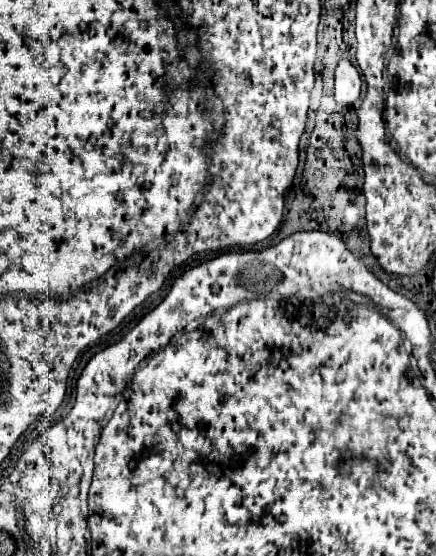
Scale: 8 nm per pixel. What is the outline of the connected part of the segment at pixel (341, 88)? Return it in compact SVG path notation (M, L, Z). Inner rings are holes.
M342 59L336 67L336 101L344 107L354 105L360 97L360 85L358 69L348 59Z

